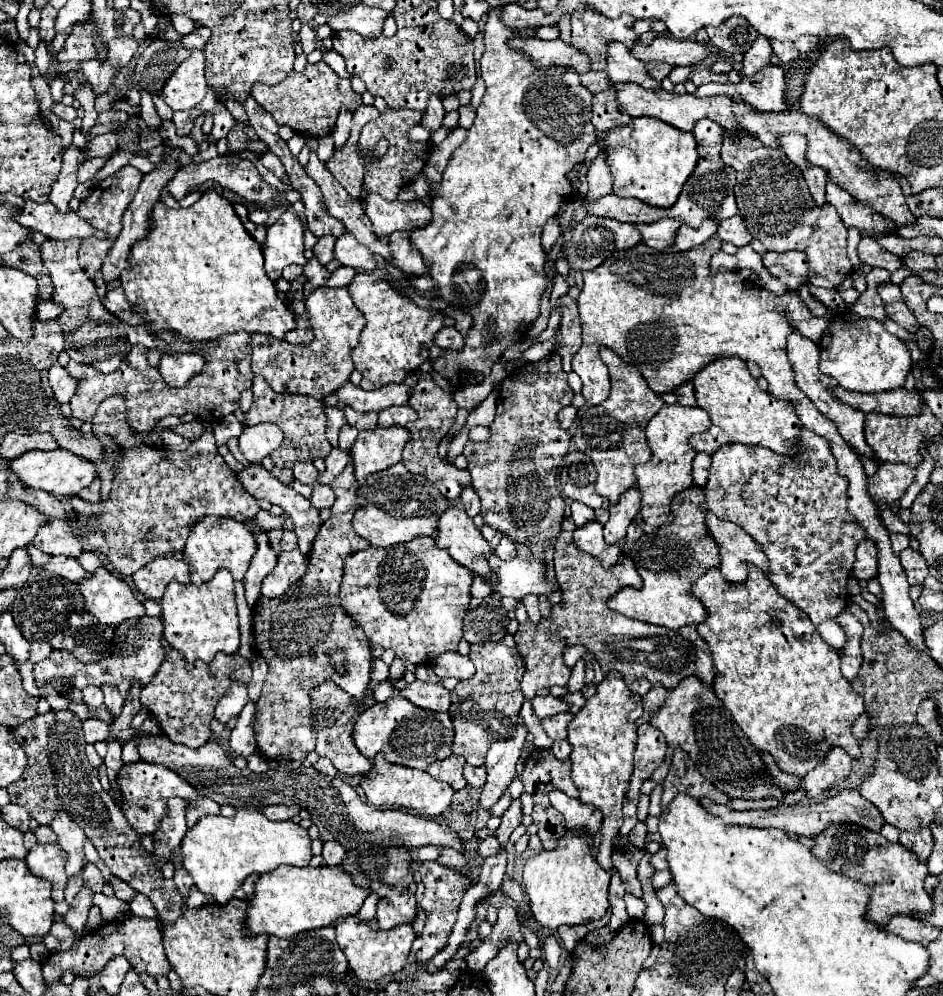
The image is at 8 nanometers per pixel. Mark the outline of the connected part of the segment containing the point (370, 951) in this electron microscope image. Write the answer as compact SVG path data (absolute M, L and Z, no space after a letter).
M348 916L340 922L334 924L336 928L336 940L342 952L348 958L350 970L360 978L360 980L378 980L386 974L396 974L408 964L408 954L410 946L416 938L414 930L410 924L398 926L394 930L378 930L376 924L368 922L354 922L354 916Z

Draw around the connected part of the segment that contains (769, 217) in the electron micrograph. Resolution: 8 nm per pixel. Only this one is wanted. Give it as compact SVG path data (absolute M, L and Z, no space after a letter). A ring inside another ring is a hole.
M724 134L722 160L736 170L734 196L740 216L744 216L746 228L754 234L754 238L772 252L804 252L810 266L810 284L838 288L852 272L852 264L846 254L846 226L832 204L816 206L800 168L796 168L782 150L768 148L748 134L740 134L734 140Z

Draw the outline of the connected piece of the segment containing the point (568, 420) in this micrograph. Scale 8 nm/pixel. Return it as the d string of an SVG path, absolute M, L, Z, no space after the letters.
M566 406L566 408L562 408L562 410L558 412L558 418L560 418L562 428L570 428L572 422L574 422L574 418L576 418L576 414L578 414L578 408L574 408L574 406Z

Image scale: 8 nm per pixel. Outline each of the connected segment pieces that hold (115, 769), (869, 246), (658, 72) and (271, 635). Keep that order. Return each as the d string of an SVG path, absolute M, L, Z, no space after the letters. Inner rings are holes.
M120 742L108 744L108 752L106 752L106 758L104 758L104 764L108 768L108 778L110 778L112 788L116 788L116 776L118 776L120 768L124 766L124 762L122 762L122 744Z
M864 236L858 244L858 256L862 262L870 264L872 268L884 268L888 272L894 272L894 270L900 270L904 268L904 262L900 256L896 254L890 254L888 250L884 250L876 240Z
M650 62L650 64L648 64L650 76L652 76L654 80L658 80L658 82L662 82L662 80L670 74L670 70L672 70L672 66L668 66L668 64L664 64L664 62Z
M352 460L330 486L336 492L336 502L332 506L332 516L322 524L318 536L312 542L306 574L296 580L296 584L292 584L286 598L262 596L252 608L256 652L262 654L268 662L268 676L260 700L256 702L254 734L260 754L268 760L290 758L294 762L302 762L306 752L314 750L316 724L310 714L314 710L310 702L312 688L332 680L344 692L348 692L354 702L362 702L370 680L370 642L364 636L364 630L348 614L344 614L340 604L344 558L370 546L368 540L356 536L356 530L352 528L352 516L356 508L364 508L364 500L360 500L360 492L356 492L358 482L352 476ZM334 646L342 648L346 654L348 672L344 676L336 674L328 662L328 650Z

